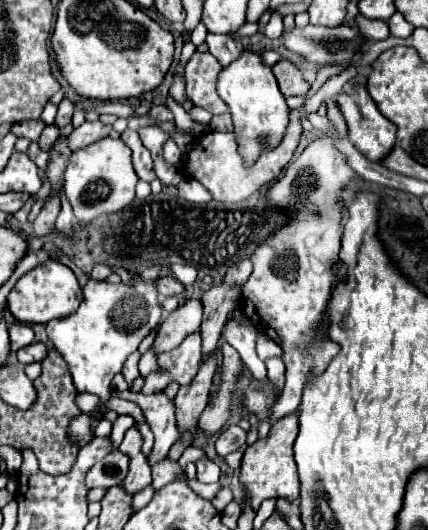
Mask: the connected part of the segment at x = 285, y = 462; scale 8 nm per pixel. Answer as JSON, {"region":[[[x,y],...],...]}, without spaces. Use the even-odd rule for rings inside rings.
{"region":[[[296,414],[284,416],[270,428],[270,434],[264,440],[256,440],[244,452],[238,478],[248,492],[248,500],[254,512],[258,512],[260,502],[264,502],[266,498],[286,498],[288,502],[298,498],[300,482],[298,482],[298,470],[294,466],[294,452],[292,452],[296,434],[298,434],[298,416]]]}

